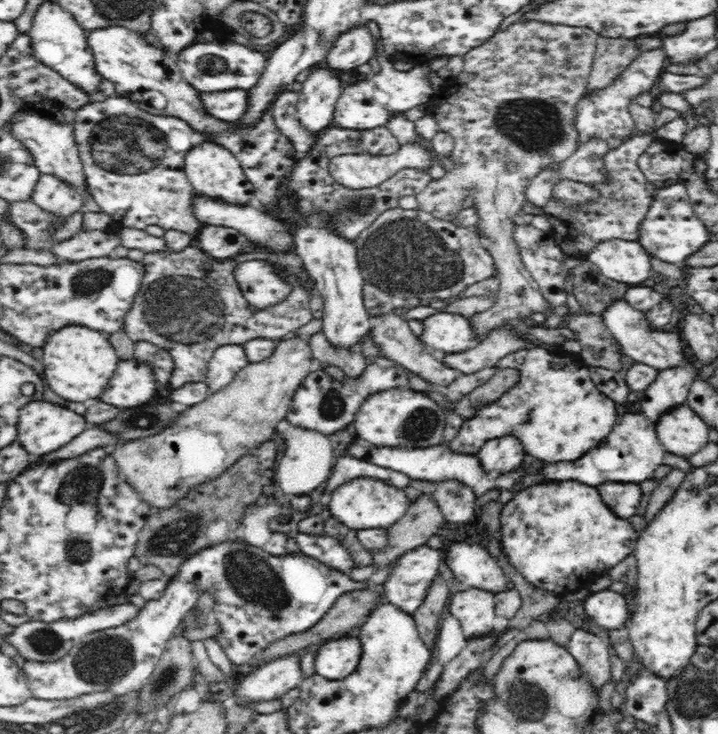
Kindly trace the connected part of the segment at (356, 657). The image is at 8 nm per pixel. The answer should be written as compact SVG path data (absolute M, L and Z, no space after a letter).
M342 637L326 642L315 654L315 673L331 681L346 678L359 665L361 647L358 638Z

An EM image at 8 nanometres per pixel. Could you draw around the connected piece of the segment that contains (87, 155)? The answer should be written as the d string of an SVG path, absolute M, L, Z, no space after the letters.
M117 95L103 99L93 99L90 104L79 108L76 111L76 118L71 129L79 151L79 158L82 159L83 171L89 192L98 206L100 206L101 211L104 214L110 215L116 221L117 226L145 230L150 224L156 224L156 226L161 226L165 230L174 229L186 232L186 234L189 235L194 235L201 228L202 223L196 218L194 209L192 209L192 200L194 200L196 190L194 190L191 182L185 179L183 167L186 154L192 148L198 147L199 144L212 142L212 136L202 134L202 132L198 132L198 130L194 130L190 128L190 126L186 126L186 121L178 120L178 118L174 116L158 116L148 113L138 107L136 102L132 101L130 97L120 97Z

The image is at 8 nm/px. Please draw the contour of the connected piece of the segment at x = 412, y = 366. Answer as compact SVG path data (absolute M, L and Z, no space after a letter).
M395 313L381 314L382 320L373 329L371 329L371 338L373 342L378 345L380 351L382 351L382 362L385 364L396 364L397 366L408 369L410 374L416 374L427 380L435 387L446 387L451 382L454 382L456 378L462 376L460 370L449 367L445 363L438 362L434 357L430 356L422 341L414 336L410 327L408 327L407 321L403 316L396 315Z

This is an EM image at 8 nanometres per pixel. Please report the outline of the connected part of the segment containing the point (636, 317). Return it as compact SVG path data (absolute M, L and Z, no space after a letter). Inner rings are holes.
M624 300L614 301L614 304L606 306L606 310L600 315L604 319L604 325L610 329L614 338L618 339L623 349L623 354L630 356L636 363L647 364L660 371L694 361L687 344L682 343L682 337L678 333L652 328L652 325L646 319L645 312L632 308ZM685 345L687 346L686 348Z

